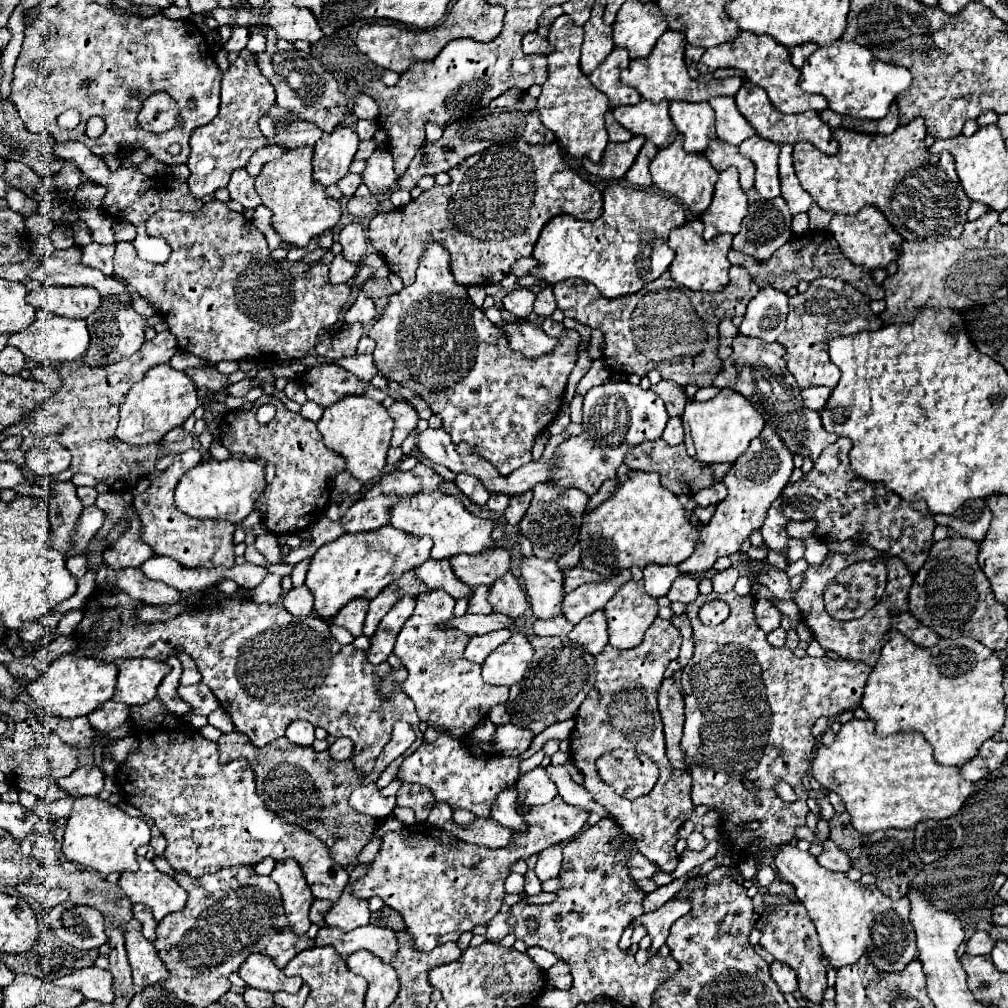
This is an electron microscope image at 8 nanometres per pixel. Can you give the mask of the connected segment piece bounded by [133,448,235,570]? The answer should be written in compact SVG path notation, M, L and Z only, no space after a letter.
M191 448L175 458L175 462L163 470L161 474L155 474L151 478L151 486L133 498L133 504L137 508L137 514L141 518L141 538L147 542L157 556L169 556L181 562L185 568L231 568L235 564L233 554L233 532L235 524L227 524L223 520L197 520L177 510L173 502L173 490L181 476L189 472L189 468L195 468L203 460L203 454L197 448Z

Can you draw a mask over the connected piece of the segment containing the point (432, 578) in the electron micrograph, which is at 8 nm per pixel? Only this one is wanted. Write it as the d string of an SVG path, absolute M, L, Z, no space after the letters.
M425 560L421 566L415 568L415 576L427 586L427 588L443 588L445 592L451 592L451 596L457 598L469 598L473 590L463 584L457 576L453 576L449 560Z

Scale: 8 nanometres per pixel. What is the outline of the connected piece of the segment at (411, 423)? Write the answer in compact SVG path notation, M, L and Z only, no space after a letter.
M395 402L393 406L389 406L389 414L395 420L393 426L393 438L391 438L391 446L401 446L401 442L415 430L417 422L419 422L419 414L413 408L413 404L409 402Z

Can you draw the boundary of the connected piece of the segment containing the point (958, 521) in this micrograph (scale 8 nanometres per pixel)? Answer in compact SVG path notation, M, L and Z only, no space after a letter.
M973 498L973 500L967 500L953 514L937 514L935 522L947 528L953 528L963 538L981 542L991 524L991 510L987 508L985 498Z

